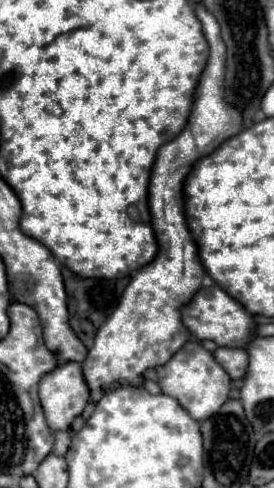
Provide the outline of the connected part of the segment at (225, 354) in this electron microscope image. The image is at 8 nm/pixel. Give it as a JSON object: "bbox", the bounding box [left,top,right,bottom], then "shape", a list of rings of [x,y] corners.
{"bbox":[215,347,249,379],"shape":[[[219,347],[215,349],[215,359],[217,363],[221,363],[221,367],[229,373],[231,379],[243,379],[245,371],[249,367],[249,355],[245,349],[227,349],[227,347]]]}

